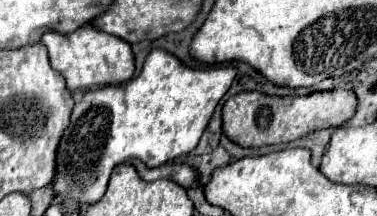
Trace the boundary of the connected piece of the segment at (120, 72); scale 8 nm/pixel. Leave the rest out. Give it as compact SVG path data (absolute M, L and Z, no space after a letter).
M92 23L68 35L48 31L42 37L42 43L46 43L48 47L52 69L58 71L66 79L66 85L70 91L92 89L92 87L102 87L102 85L116 85L116 83L130 81L134 75L134 57L132 57L130 45L116 35L96 29Z

